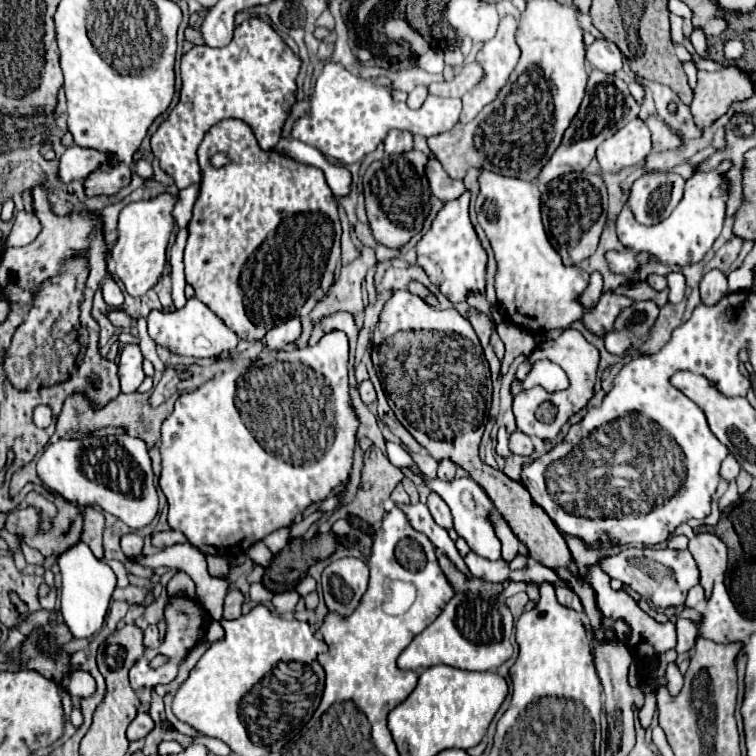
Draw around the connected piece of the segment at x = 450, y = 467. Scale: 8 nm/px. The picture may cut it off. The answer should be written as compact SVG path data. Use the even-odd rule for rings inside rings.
M442 459L442 461L438 463L438 477L440 477L442 481L452 481L454 475L456 475L456 465L454 465L450 459Z

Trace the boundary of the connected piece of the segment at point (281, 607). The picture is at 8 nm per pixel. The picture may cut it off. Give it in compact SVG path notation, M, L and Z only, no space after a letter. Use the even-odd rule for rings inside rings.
M286 591L286 593L276 593L274 599L272 599L272 605L276 607L276 613L278 615L286 615L286 613L292 613L296 603L298 603L300 595L296 591Z

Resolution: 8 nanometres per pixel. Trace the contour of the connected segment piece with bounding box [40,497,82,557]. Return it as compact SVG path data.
M60 497L60 517L56 517L52 531L44 533L44 549L40 549L42 555L58 557L60 553L64 553L66 549L70 549L80 541L80 533L82 533L82 511L74 503Z

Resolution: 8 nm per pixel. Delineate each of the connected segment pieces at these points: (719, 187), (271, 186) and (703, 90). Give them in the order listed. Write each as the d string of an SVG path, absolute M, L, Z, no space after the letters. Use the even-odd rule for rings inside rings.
M724 161L720 167L716 167L710 173L694 173L692 179L688 179L688 189L684 191L684 199L678 203L672 215L664 219L660 225L652 225L652 227L640 225L636 223L632 211L624 207L616 219L616 231L618 231L618 239L624 245L625 251L609 251L606 254L609 269L613 273L627 276L636 273L639 267L636 255L642 251L650 253L654 261L668 265L668 267L674 267L674 265L684 267L684 265L700 263L722 231L724 207L726 207L726 195L728 195L724 173L728 171L728 167L730 163Z
M224 119L224 121L220 121L220 123L216 123L214 127L208 129L208 133L204 135L204 139L202 139L202 143L198 147L198 163L200 163L200 169L202 169L202 183L200 183L200 197L198 197L198 201L194 205L192 221L188 225L190 237L188 237L186 253L184 253L186 283L194 287L196 297L216 317L220 317L226 323L226 327L230 327L238 335L238 339L246 339L246 341L264 339L268 329L278 327L280 323L284 323L284 321L288 321L292 317L306 317L316 307L316 303L326 295L328 287L334 281L336 265L340 261L340 233L342 233L342 229L340 229L340 219L338 219L338 205L336 205L336 199L334 199L334 195L332 195L332 191L330 191L330 187L328 187L328 183L324 179L324 173L318 167L298 163L298 161L294 161L294 159L290 159L286 155L280 155L276 151L260 151L252 129L240 119ZM218 151L226 151L230 155L230 163L224 165L222 169L214 169L210 165L210 159L208 159Z
M724 67L718 71L698 71L698 85L690 105L698 129L710 127L736 101L752 97L752 83L738 67Z

